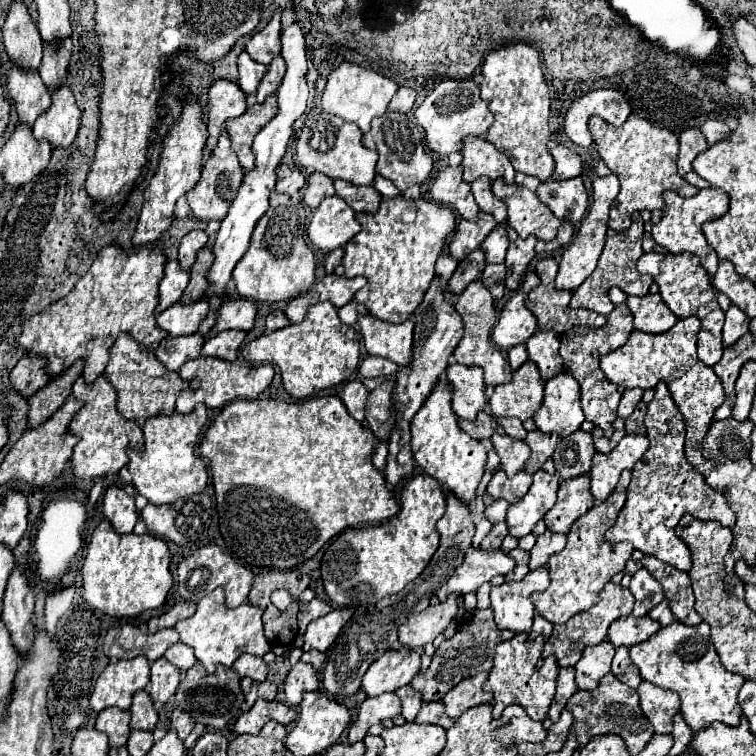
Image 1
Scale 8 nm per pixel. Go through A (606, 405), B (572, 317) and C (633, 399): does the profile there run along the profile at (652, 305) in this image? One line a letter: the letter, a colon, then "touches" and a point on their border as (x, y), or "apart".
A: touches (631, 315)
B: apart
C: apart

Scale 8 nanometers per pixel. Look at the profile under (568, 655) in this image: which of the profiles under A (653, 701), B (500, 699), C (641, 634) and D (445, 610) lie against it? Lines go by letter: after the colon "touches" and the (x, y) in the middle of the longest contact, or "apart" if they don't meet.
A: apart
B: touches (543, 647)
C: touches (614, 621)
D: apart

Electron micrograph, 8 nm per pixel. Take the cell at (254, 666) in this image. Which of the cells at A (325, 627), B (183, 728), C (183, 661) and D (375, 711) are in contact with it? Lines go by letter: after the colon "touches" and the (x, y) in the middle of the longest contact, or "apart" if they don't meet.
A: apart
B: apart
C: apart
D: apart

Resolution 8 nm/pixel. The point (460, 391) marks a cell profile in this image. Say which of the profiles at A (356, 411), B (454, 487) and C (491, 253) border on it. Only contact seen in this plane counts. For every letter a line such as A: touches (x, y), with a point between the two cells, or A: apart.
A: apart
B: touches (451, 399)
C: apart

